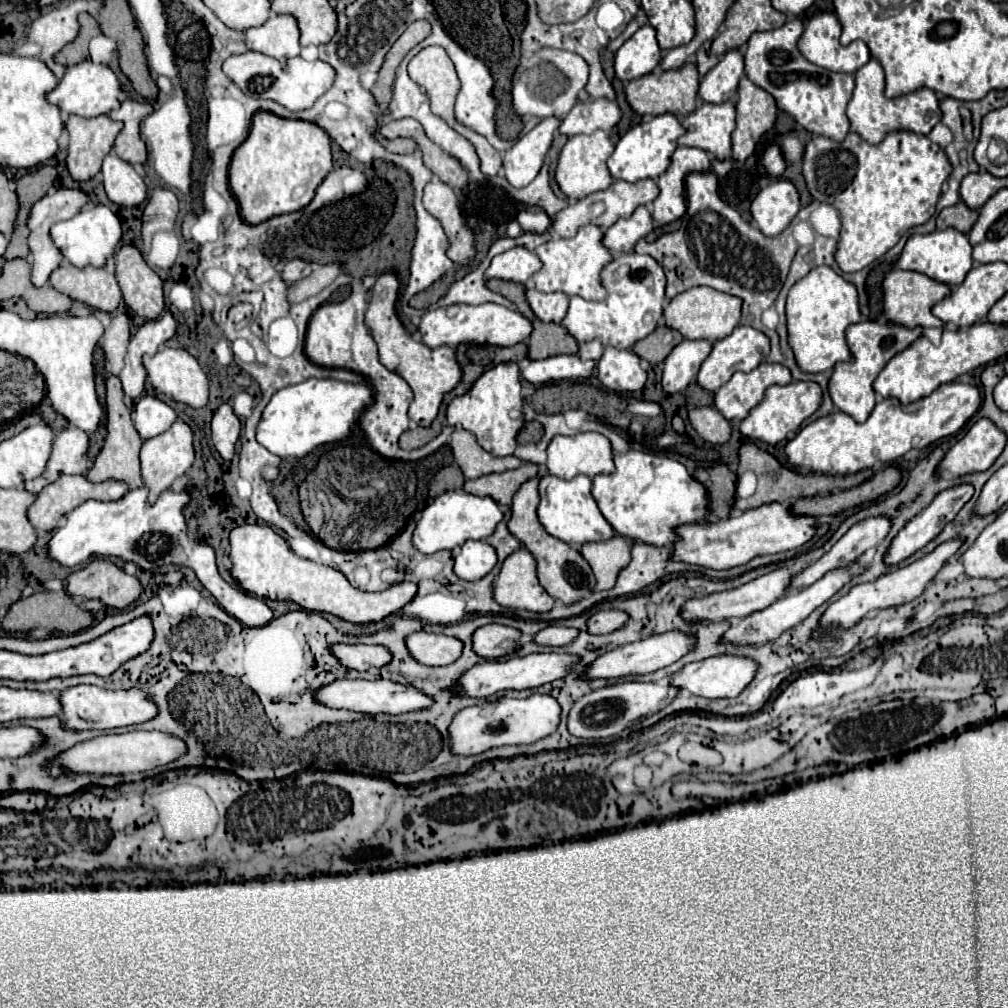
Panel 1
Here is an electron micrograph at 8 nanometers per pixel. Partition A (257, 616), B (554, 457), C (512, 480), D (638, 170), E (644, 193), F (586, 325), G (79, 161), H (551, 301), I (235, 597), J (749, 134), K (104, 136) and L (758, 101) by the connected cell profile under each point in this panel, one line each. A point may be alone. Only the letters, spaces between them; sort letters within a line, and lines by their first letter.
A I
B
C
D
E
F
G K
H
J L

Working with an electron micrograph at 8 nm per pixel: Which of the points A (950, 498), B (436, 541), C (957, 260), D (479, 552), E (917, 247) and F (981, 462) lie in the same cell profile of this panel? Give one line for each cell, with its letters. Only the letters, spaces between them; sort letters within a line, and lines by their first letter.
A
B
C E
D
F

